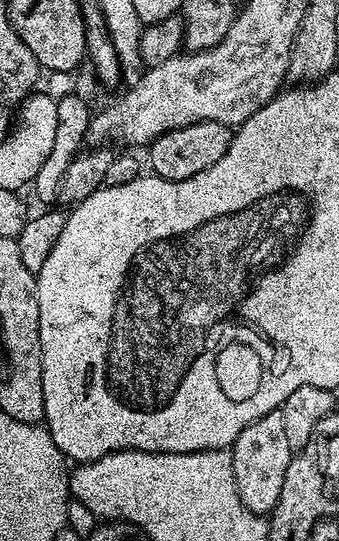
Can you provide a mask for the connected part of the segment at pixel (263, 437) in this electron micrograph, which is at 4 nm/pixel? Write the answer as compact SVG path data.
M279 409L258 417L232 443L230 448L232 468L234 469L234 485L238 489L238 497L242 505L255 515L267 516L274 509L275 502L282 488L282 479L286 476L294 449L286 438L286 428L282 422Z

